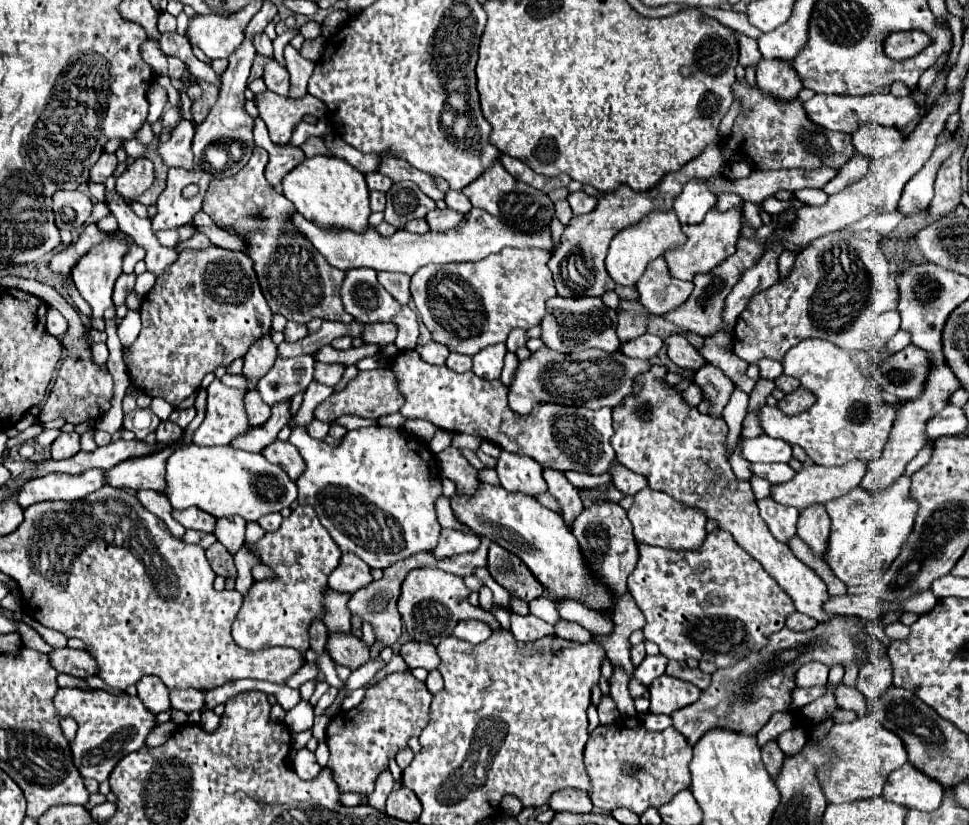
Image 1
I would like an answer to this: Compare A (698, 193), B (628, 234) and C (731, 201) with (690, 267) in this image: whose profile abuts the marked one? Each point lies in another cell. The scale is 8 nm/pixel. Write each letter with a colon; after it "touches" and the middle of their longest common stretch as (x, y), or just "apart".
A: touches (699, 221)
B: touches (680, 246)
C: touches (726, 211)

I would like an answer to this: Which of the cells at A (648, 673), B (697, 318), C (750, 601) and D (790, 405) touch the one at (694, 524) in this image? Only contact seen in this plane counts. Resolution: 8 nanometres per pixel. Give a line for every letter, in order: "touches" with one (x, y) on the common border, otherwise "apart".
A: apart
B: apart
C: touches (674, 550)
D: apart

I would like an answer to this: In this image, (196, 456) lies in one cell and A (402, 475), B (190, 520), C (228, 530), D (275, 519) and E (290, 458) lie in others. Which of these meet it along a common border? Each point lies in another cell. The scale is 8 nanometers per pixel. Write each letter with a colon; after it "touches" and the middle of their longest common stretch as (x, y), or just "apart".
A: touches (297, 490)
B: touches (199, 508)
C: touches (233, 515)
D: touches (268, 513)
E: touches (279, 466)

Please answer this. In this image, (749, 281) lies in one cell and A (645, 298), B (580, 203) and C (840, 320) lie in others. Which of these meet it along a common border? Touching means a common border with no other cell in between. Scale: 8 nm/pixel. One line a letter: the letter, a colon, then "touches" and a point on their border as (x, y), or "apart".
A: apart
B: apart
C: touches (749, 303)

